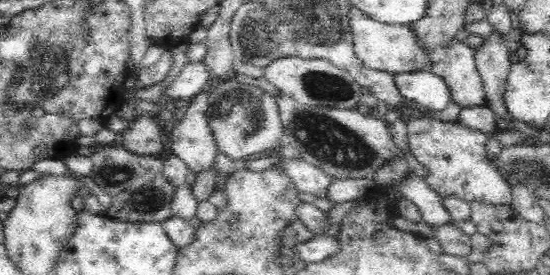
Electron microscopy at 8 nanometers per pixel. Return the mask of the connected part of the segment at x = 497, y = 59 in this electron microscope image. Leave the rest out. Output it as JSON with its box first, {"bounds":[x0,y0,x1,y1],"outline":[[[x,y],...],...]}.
{"bounds":[476,39,517,135],"outline":[[[487,39],[483,47],[477,49],[476,65],[484,86],[484,102],[494,114],[495,128],[492,135],[517,133],[513,117],[504,97],[511,61],[504,40]]]}

